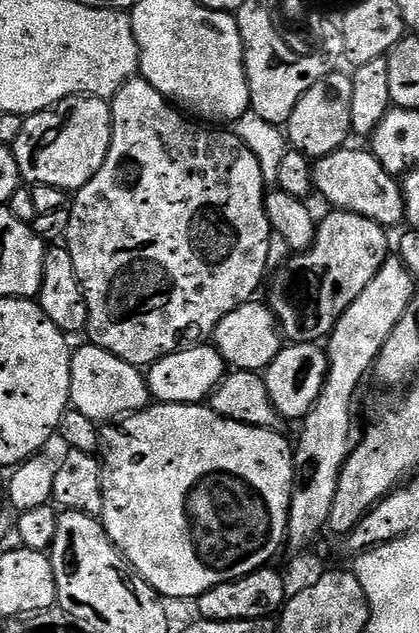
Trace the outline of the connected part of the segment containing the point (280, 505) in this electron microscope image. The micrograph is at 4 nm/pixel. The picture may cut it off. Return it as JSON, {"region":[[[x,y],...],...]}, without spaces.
{"region":[[[154,403],[149,407],[141,409],[138,413],[127,413],[115,420],[113,423],[107,424],[100,433],[100,460],[102,462],[102,490],[104,491],[104,507],[102,508],[102,516],[100,518],[102,526],[106,528],[106,533],[114,541],[114,546],[121,551],[123,557],[130,562],[130,566],[148,582],[153,589],[157,591],[163,598],[169,597],[190,597],[197,599],[201,593],[208,591],[212,587],[216,587],[220,583],[228,583],[232,579],[240,579],[244,575],[248,575],[252,571],[269,566],[270,561],[278,553],[278,548],[284,545],[287,540],[286,524],[288,523],[288,515],[290,514],[290,491],[294,488],[294,451],[291,442],[286,442],[284,438],[274,429],[261,429],[260,427],[252,427],[244,423],[236,423],[232,419],[224,419],[220,415],[216,415],[210,410],[209,404],[199,403],[197,405],[168,405],[165,403]]]}

